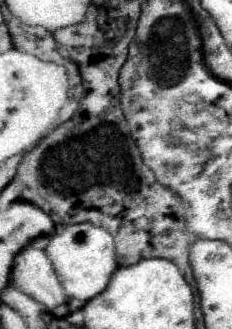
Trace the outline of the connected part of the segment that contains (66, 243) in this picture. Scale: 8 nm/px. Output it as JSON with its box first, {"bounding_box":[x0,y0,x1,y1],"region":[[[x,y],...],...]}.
{"bounding_box":[44,222,118,302],"region":[[[90,222],[62,226],[58,232],[50,234],[50,240],[44,252],[50,258],[56,274],[60,276],[66,296],[82,302],[88,302],[90,298],[98,296],[106,288],[114,270],[118,268],[112,234]]]}

